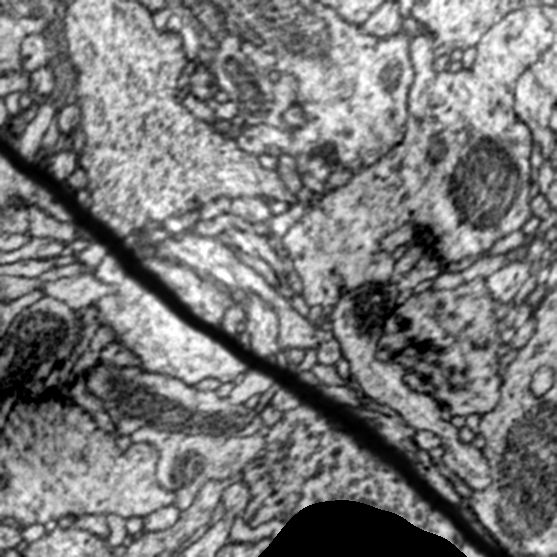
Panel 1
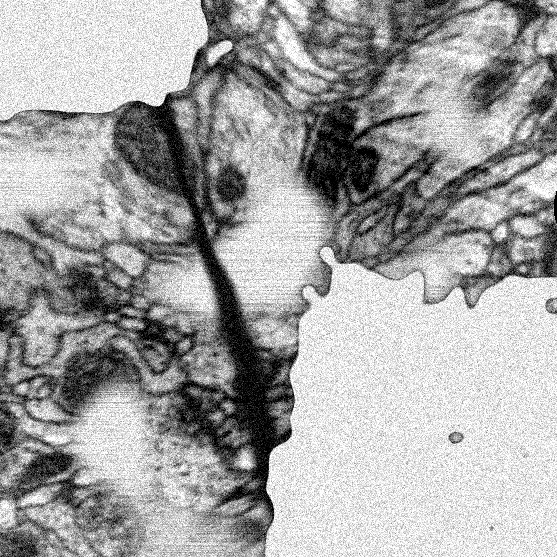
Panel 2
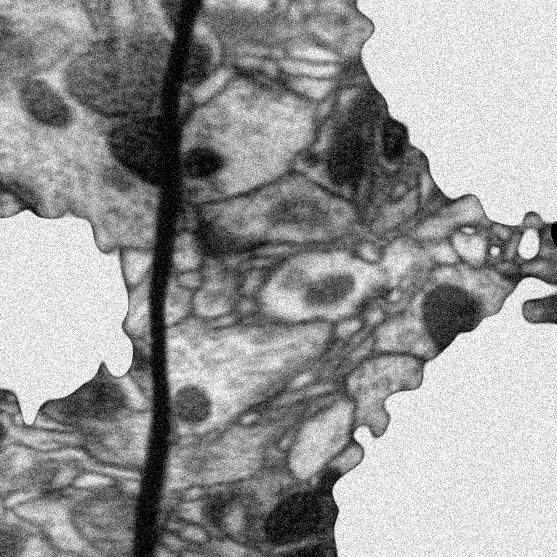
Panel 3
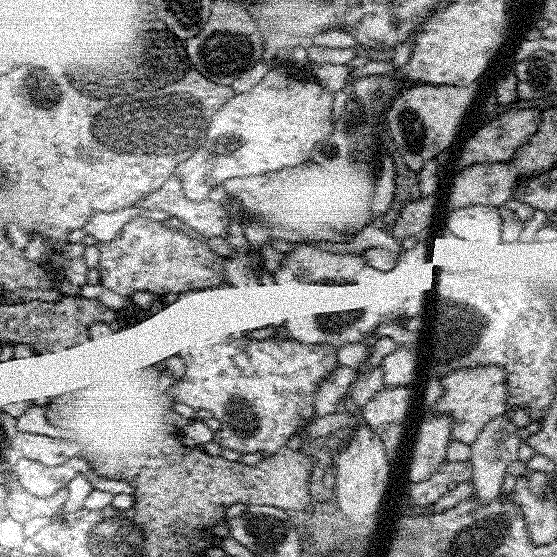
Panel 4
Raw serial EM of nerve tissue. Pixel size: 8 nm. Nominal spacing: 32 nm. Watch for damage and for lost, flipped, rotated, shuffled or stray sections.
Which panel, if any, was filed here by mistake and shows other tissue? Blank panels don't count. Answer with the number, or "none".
1

